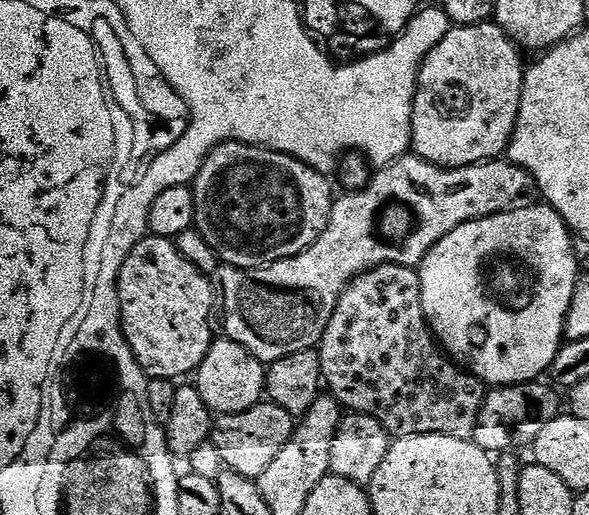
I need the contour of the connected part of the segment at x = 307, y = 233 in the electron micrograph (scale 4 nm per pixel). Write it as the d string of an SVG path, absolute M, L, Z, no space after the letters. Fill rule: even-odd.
M226 141L207 156L193 182L195 195L194 228L213 247L224 266L233 269L259 269L281 259L303 253L323 234L329 223L333 196L324 174L301 163L296 157L263 149L260 145L246 145L240 141Z

